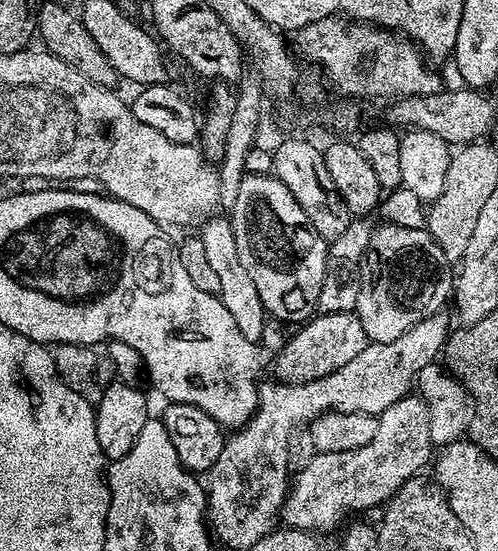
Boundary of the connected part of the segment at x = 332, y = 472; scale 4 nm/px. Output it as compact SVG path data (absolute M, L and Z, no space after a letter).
M420 395L404 396L399 402L387 406L377 421L375 438L367 442L367 446L359 446L359 450L346 452L317 452L300 470L297 477L292 477L285 494L285 505L281 507L280 523L288 528L298 528L303 532L321 530L317 528L333 528L340 518L341 512L365 512L368 508L380 509L404 486L408 480L414 479L421 467L430 463L434 455L435 445L429 433L429 408Z

